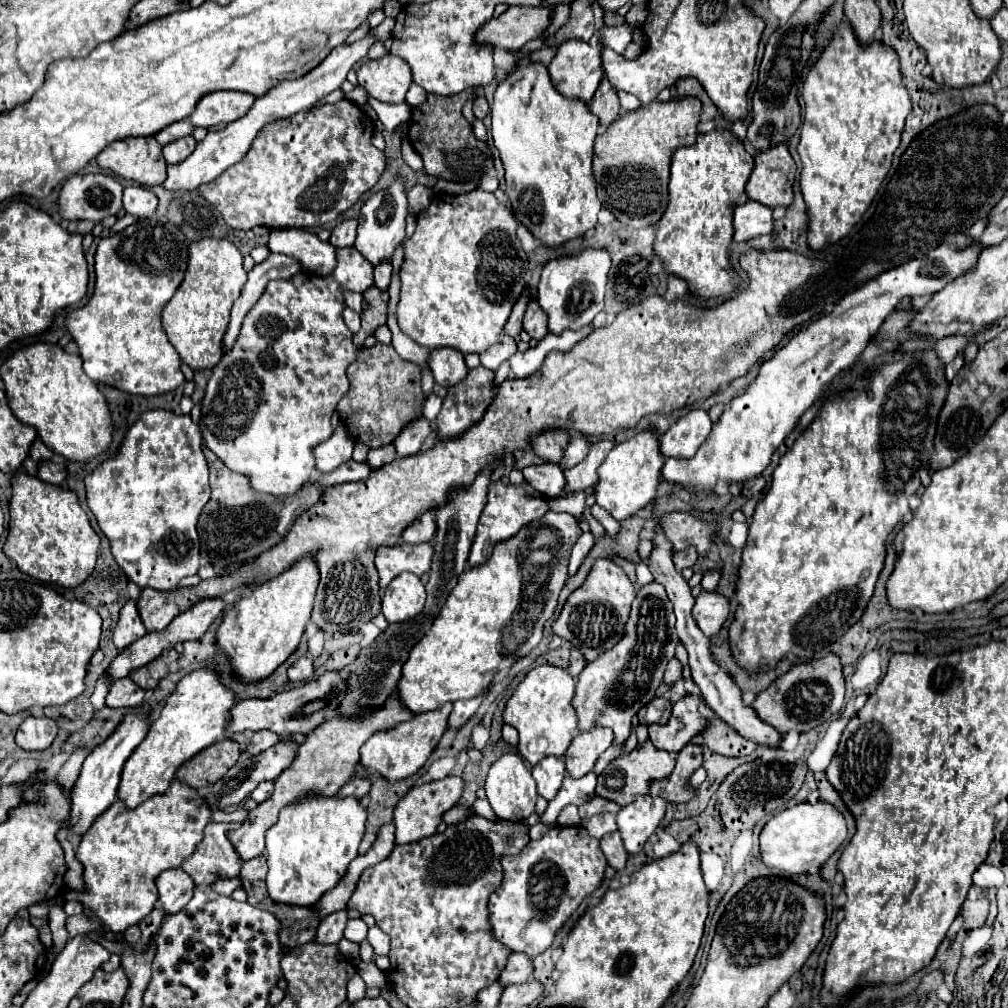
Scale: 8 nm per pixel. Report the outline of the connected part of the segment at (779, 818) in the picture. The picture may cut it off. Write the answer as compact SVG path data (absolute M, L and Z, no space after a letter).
M802 802L784 812L772 816L760 832L760 854L768 868L780 870L786 876L804 874L808 868L820 868L846 840L846 820L844 816L826 802Z

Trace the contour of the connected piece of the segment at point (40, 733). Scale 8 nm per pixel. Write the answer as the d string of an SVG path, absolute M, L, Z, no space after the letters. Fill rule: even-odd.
M26 718L16 732L16 744L24 750L46 750L54 742L58 726L50 718Z

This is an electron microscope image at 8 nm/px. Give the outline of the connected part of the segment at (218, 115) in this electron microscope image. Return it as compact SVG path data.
M210 92L192 112L194 126L210 128L214 124L230 124L242 118L256 102L256 96L246 92Z

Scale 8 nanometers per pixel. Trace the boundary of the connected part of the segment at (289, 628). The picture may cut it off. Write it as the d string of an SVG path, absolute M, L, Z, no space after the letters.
M306 556L290 570L256 586L224 614L216 632L216 646L228 656L232 674L238 680L252 684L268 678L298 648L306 622L310 620L318 580L316 562Z

